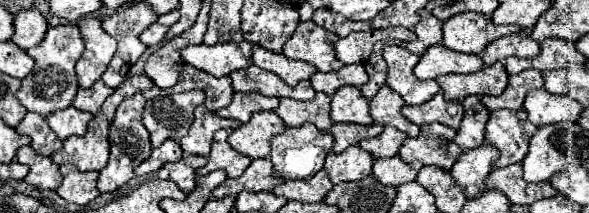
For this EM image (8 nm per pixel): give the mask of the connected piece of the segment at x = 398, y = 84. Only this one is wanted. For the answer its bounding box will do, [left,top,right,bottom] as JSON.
[383,44,441,104]

